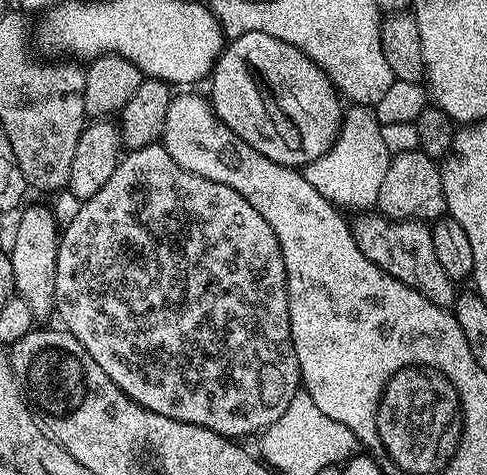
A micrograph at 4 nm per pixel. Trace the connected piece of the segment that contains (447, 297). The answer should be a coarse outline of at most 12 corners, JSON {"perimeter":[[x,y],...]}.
{"perimeter":[[369,215],[351,224],[370,262],[435,306],[455,282],[430,225]]}

